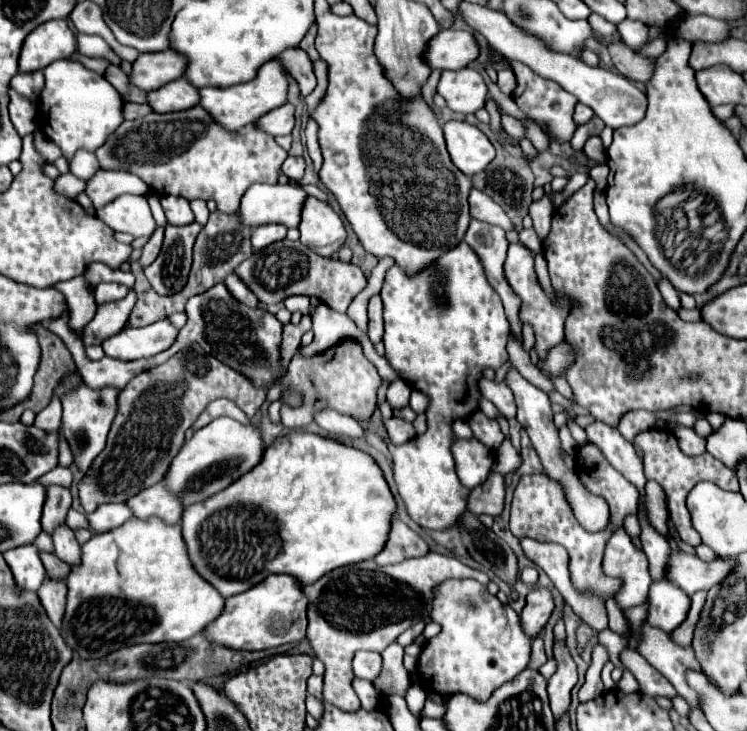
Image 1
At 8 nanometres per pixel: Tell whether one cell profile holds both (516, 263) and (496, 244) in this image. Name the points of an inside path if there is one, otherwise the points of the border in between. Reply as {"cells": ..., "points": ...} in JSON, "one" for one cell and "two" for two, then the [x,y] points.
{"cells":"two","points":[[509,243],[504,273],[510,287],[521,299],[519,318],[521,318],[523,324]]}

